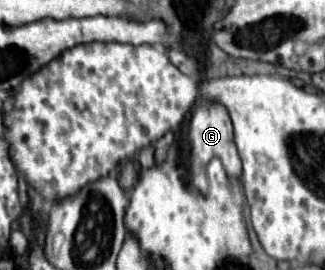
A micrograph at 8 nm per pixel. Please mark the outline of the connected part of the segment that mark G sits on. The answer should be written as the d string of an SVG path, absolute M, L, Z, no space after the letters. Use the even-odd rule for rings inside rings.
M203 103L195 109L191 121L189 121L189 143L191 143L191 183L199 193L207 193L207 177L205 177L205 165L211 159L221 159L227 177L231 183L241 179L241 159L237 155L237 147L233 141L233 125L227 115L227 109L215 103Z

